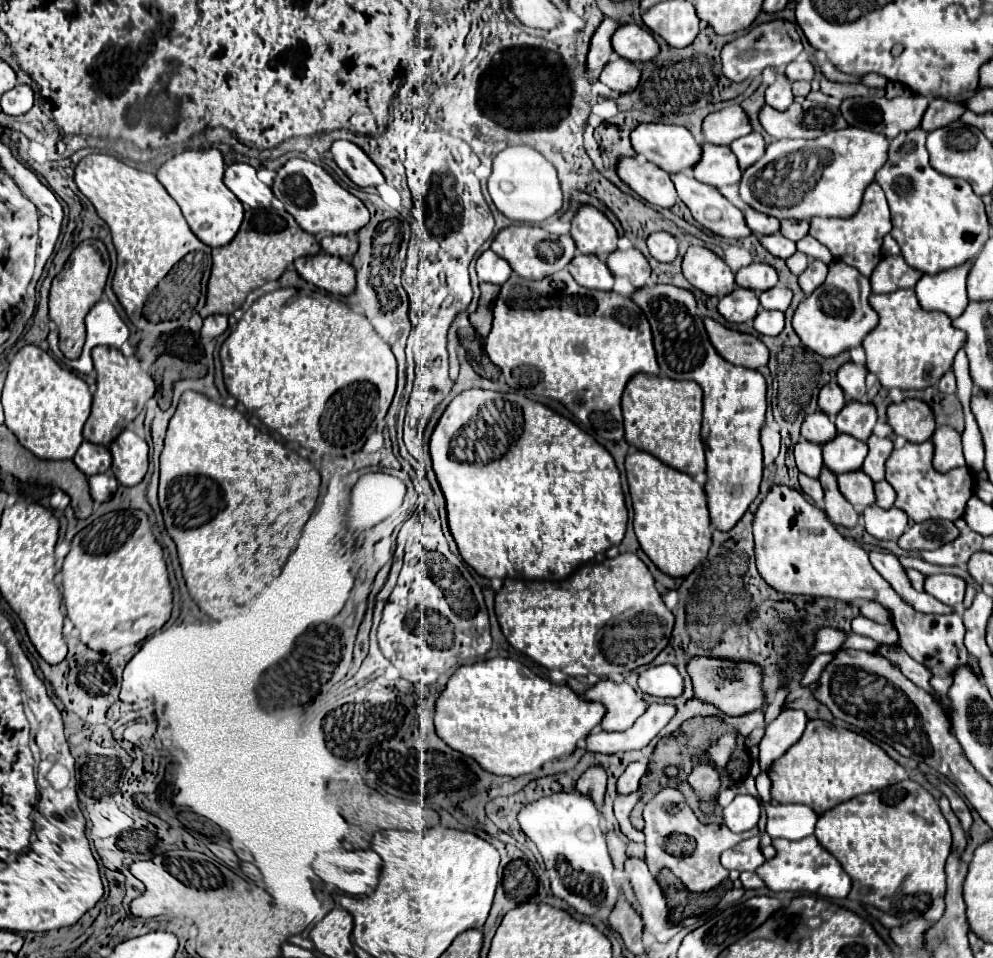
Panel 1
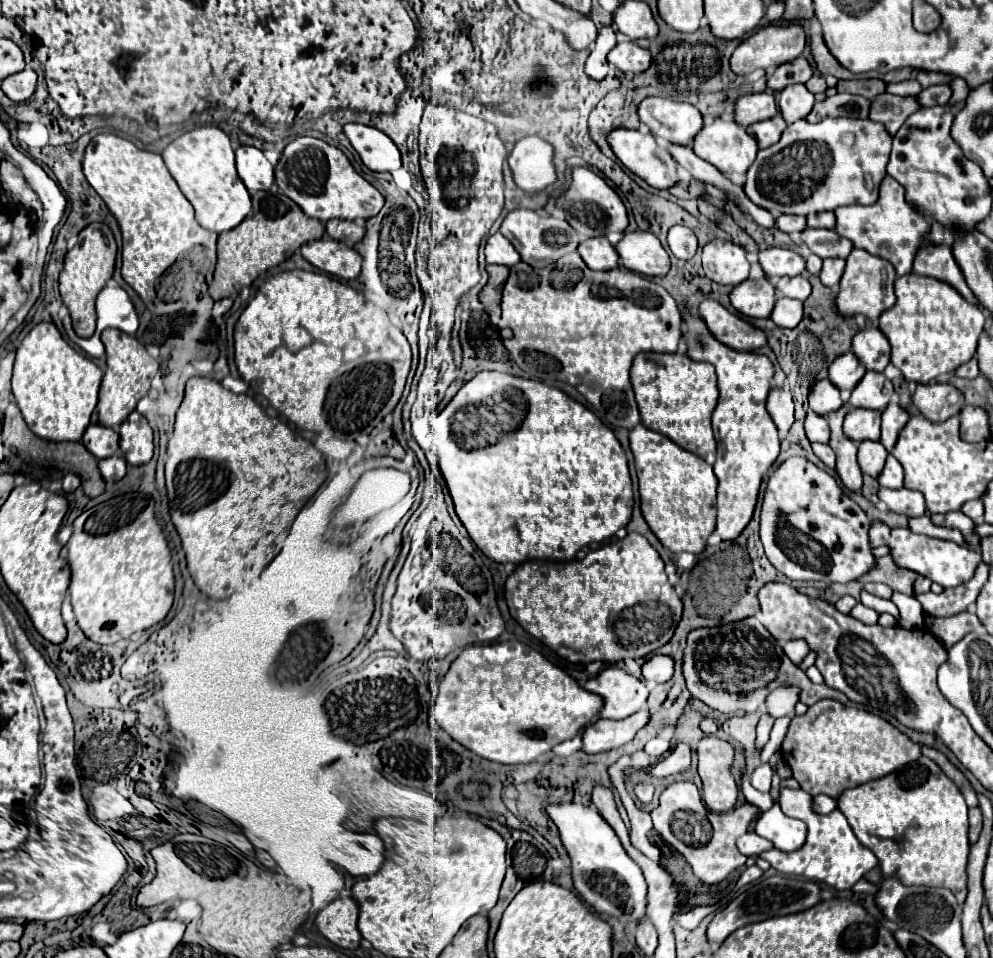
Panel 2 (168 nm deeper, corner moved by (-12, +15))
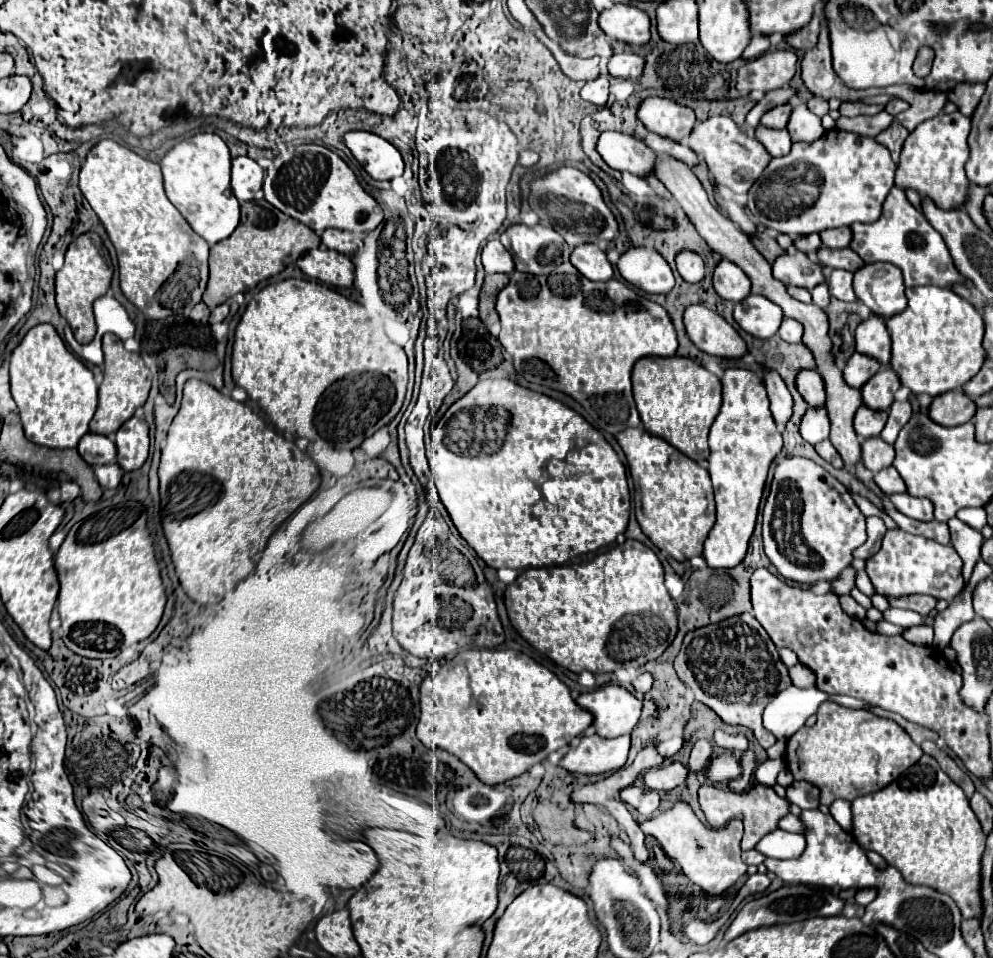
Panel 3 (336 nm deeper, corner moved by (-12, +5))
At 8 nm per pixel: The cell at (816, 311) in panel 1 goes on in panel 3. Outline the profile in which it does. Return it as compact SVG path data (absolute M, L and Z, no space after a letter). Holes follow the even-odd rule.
M871 263L855 273L857 299L873 313L893 317L907 307L901 269L891 263Z

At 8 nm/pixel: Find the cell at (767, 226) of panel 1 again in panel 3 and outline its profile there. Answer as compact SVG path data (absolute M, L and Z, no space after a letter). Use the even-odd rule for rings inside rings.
M807 235L807 237L799 237L795 241L795 247L803 253L815 253L821 247L821 237L819 235Z

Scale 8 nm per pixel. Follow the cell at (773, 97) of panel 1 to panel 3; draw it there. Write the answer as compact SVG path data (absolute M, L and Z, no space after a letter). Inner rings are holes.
M801 103L795 105L787 131L793 141L805 141L805 143L813 143L815 139L819 139L825 133L825 129L821 127L821 119L817 119L817 115L813 115Z

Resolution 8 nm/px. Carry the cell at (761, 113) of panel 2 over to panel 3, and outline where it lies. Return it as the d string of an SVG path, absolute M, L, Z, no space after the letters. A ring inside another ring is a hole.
M785 103L785 105L779 105L775 107L773 111L767 111L761 119L761 125L765 127L773 127L773 129L785 129L787 123L789 123L789 115L793 111L793 105L791 103Z

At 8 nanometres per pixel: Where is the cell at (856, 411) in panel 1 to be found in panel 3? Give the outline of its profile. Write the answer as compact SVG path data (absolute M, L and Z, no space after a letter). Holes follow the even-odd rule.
M881 369L863 387L863 403L875 409L887 409L893 403L895 391L901 387L899 375L893 369Z

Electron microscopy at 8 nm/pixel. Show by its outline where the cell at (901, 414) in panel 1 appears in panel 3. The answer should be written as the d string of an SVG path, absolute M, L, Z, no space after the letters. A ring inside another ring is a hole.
M947 391L933 399L929 407L929 417L943 427L955 427L967 423L977 411L975 401L963 391Z

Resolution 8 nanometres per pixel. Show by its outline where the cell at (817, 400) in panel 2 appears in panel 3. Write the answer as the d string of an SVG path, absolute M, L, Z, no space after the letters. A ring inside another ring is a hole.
M801 369L795 377L797 391L809 405L825 405L825 383L821 383L821 375L813 369Z

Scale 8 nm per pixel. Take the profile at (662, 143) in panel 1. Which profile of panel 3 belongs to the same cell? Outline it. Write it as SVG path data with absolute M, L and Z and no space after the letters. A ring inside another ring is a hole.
M647 97L641 103L637 117L645 129L673 141L683 141L695 125L693 109L665 97Z

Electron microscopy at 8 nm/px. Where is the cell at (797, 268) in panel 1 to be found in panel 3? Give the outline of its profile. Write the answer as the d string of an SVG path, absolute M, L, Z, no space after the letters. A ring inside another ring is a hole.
M821 283L819 287L815 287L815 291L811 293L813 295L813 303L821 309L827 309L829 305L829 291L827 291L827 283Z

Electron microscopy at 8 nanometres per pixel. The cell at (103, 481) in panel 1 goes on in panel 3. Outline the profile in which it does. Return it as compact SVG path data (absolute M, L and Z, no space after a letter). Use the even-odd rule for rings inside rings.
M117 463L95 467L95 477L103 489L115 489L121 481L121 467Z

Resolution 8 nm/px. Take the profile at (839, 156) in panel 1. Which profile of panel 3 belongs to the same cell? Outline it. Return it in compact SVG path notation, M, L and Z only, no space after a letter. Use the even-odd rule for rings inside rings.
M833 129L813 143L795 143L791 153L785 157L771 159L769 167L749 189L747 207L755 223L791 237L805 237L853 223L873 223L881 217L881 205L895 185L895 169L897 167L889 151L885 151L885 147L881 147L875 139Z

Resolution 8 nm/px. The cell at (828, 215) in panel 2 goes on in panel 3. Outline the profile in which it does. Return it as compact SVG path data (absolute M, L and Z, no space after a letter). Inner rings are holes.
M837 227L837 229L829 229L821 233L821 241L829 249L845 249L849 247L851 239L853 239L853 233L849 227Z

